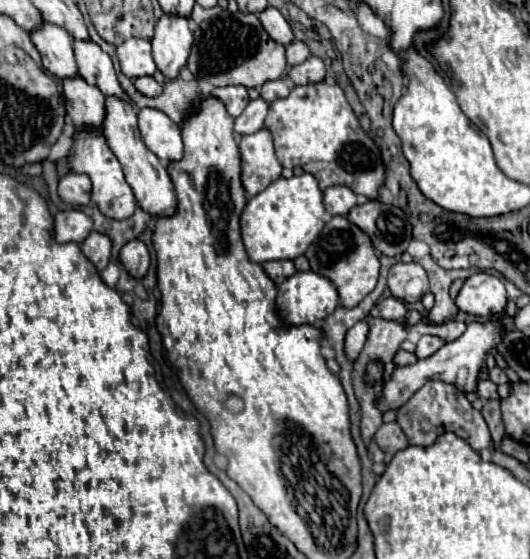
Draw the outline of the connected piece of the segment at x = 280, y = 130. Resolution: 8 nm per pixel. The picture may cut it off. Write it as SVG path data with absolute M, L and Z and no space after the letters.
M337 84L295 86L287 98L269 104L265 128L273 134L281 166L303 168L317 178L321 190L345 184L369 200L379 198L379 190L385 184L385 164L379 146L361 130L355 112Z

